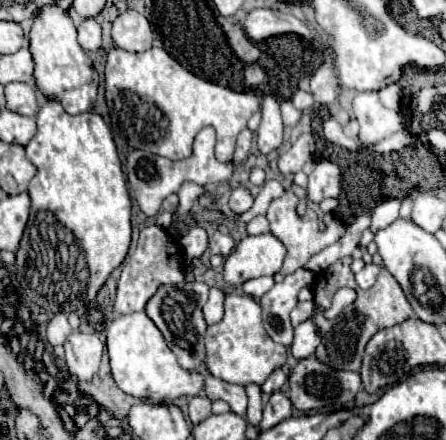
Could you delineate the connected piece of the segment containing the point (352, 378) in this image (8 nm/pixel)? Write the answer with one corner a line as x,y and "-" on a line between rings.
314,355
296,363
290,373
290,401
298,411
312,411
312,409
336,409
348,407
354,403
356,393
362,389
360,375
354,371
336,371
324,363
320,363

